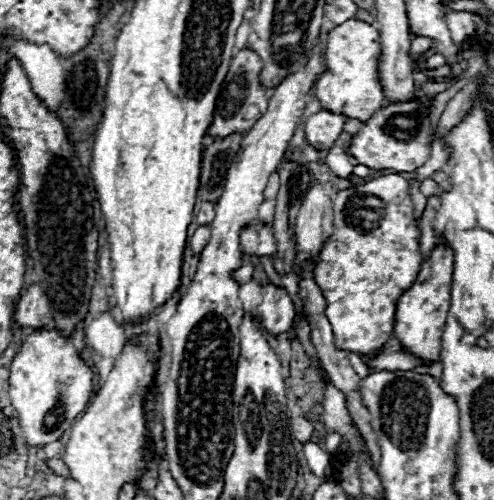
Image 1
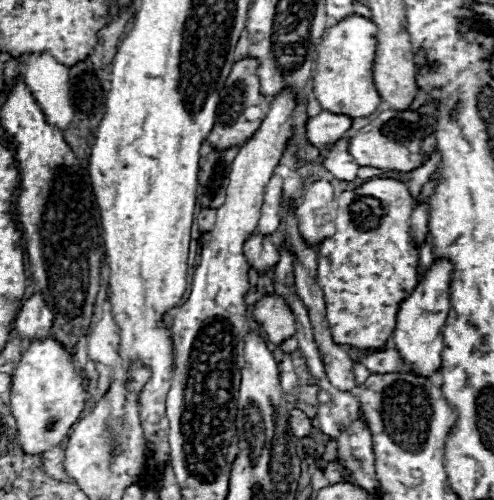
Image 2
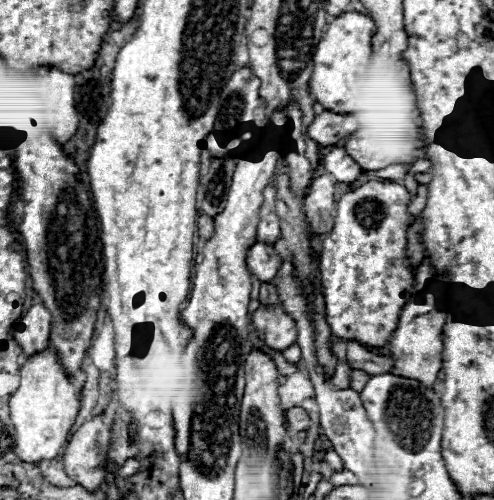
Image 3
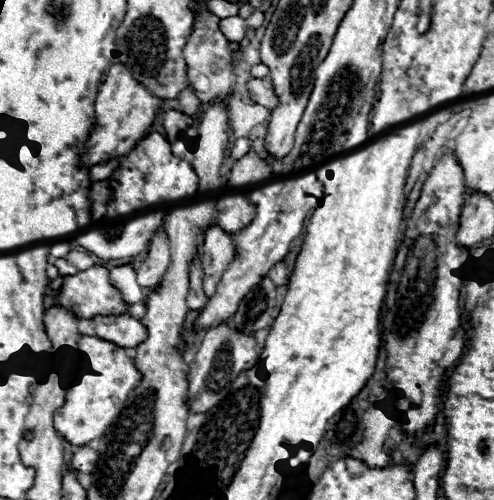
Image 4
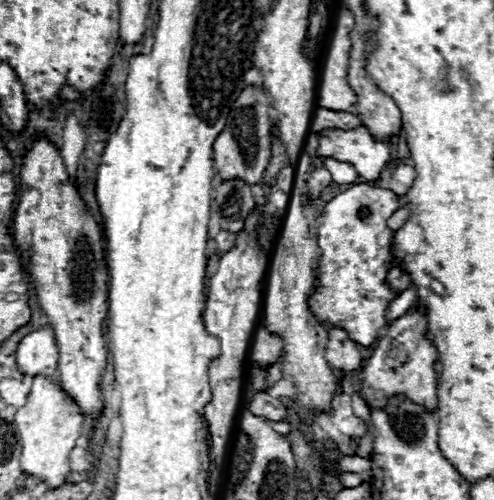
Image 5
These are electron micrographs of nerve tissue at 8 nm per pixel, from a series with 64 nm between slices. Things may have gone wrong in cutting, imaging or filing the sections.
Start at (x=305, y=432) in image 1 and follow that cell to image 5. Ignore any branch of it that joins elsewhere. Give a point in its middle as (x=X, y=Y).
(x=271, y=409)

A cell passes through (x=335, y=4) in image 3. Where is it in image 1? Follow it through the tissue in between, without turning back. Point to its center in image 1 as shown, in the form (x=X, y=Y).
(x=340, y=9)

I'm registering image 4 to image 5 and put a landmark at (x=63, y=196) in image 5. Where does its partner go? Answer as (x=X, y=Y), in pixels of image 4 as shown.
(x=410, y=358)

